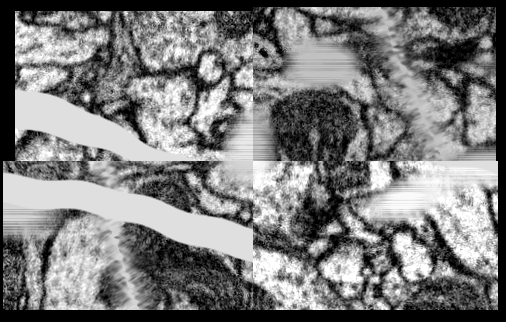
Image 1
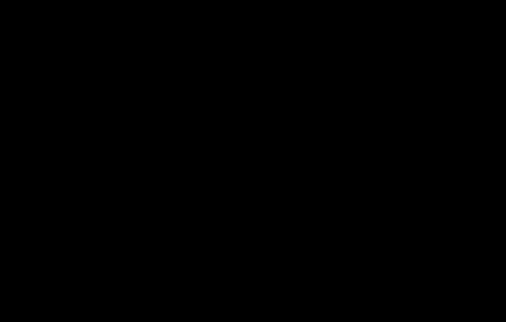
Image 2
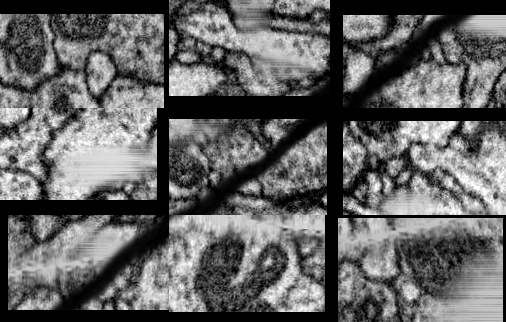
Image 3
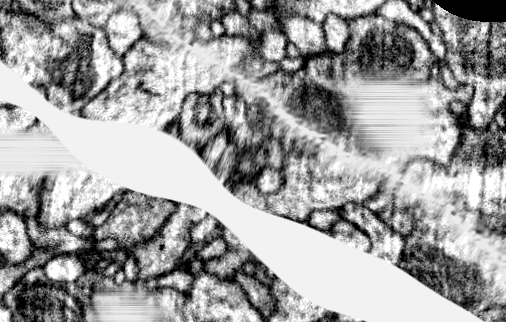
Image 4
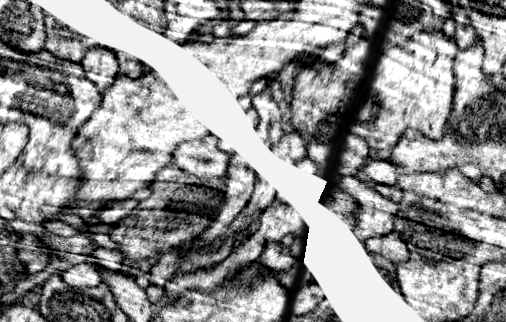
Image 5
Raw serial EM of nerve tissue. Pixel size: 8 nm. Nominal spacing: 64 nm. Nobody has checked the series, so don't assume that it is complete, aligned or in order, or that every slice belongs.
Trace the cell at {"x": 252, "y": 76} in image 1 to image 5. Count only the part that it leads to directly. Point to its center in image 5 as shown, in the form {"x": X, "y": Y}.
{"x": 15, "y": 13}

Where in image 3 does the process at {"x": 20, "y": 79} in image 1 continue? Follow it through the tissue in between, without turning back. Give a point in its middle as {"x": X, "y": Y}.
{"x": 258, "y": 77}

